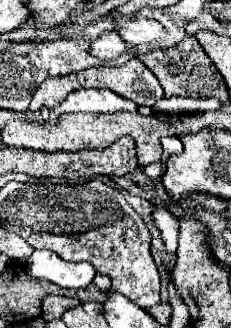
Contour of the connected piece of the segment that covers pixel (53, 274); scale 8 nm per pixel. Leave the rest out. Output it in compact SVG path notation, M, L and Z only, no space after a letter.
M35 250L33 256L27 262L27 272L29 272L31 278L49 280L49 282L53 282L61 288L73 290L78 290L80 286L88 286L92 283L93 276L95 276L95 268L89 262L65 262L51 250Z

